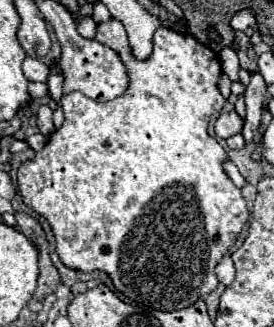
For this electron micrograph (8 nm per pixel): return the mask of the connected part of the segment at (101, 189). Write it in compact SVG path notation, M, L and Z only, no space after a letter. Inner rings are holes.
M111 19L111 21L99 25L97 41L119 53L119 57L125 63L125 67L129 71L129 77L131 77L129 89L121 97L117 97L113 101L107 101L107 103L97 103L97 101L85 97L79 91L63 95L61 97L61 109L63 109L63 115L65 115L65 123L61 125L61 129L57 129L49 137L47 145L35 155L33 161L21 163L21 167L17 169L17 187L19 187L19 193L23 197L23 203L49 221L51 231L55 235L55 251L57 251L57 255L59 255L59 259L63 261L65 267L85 271L85 273L105 271L111 277L117 291L121 291L127 299L131 299L135 303L141 303L149 309L157 309L157 311L185 309L185 307L193 305L197 299L203 299L203 295L211 293L219 285L217 275L215 275L215 265L231 249L231 245L235 243L237 235L241 233L243 225L249 219L249 211L247 211L245 199L241 197L241 191L233 185L233 181L227 177L227 173L223 169L223 163L229 157L227 157L225 149L217 143L217 139L213 139L207 133L207 125L209 125L211 115L221 111L223 105L225 105L225 99L217 89L217 77L221 75L221 63L219 63L217 53L211 51L207 45L199 43L193 35L179 33L179 31L173 31L173 29L167 29L167 27L159 27L155 31L155 49L153 49L151 57L145 59L145 61L135 59L135 55L131 53L129 41L127 41L125 27L117 19Z

